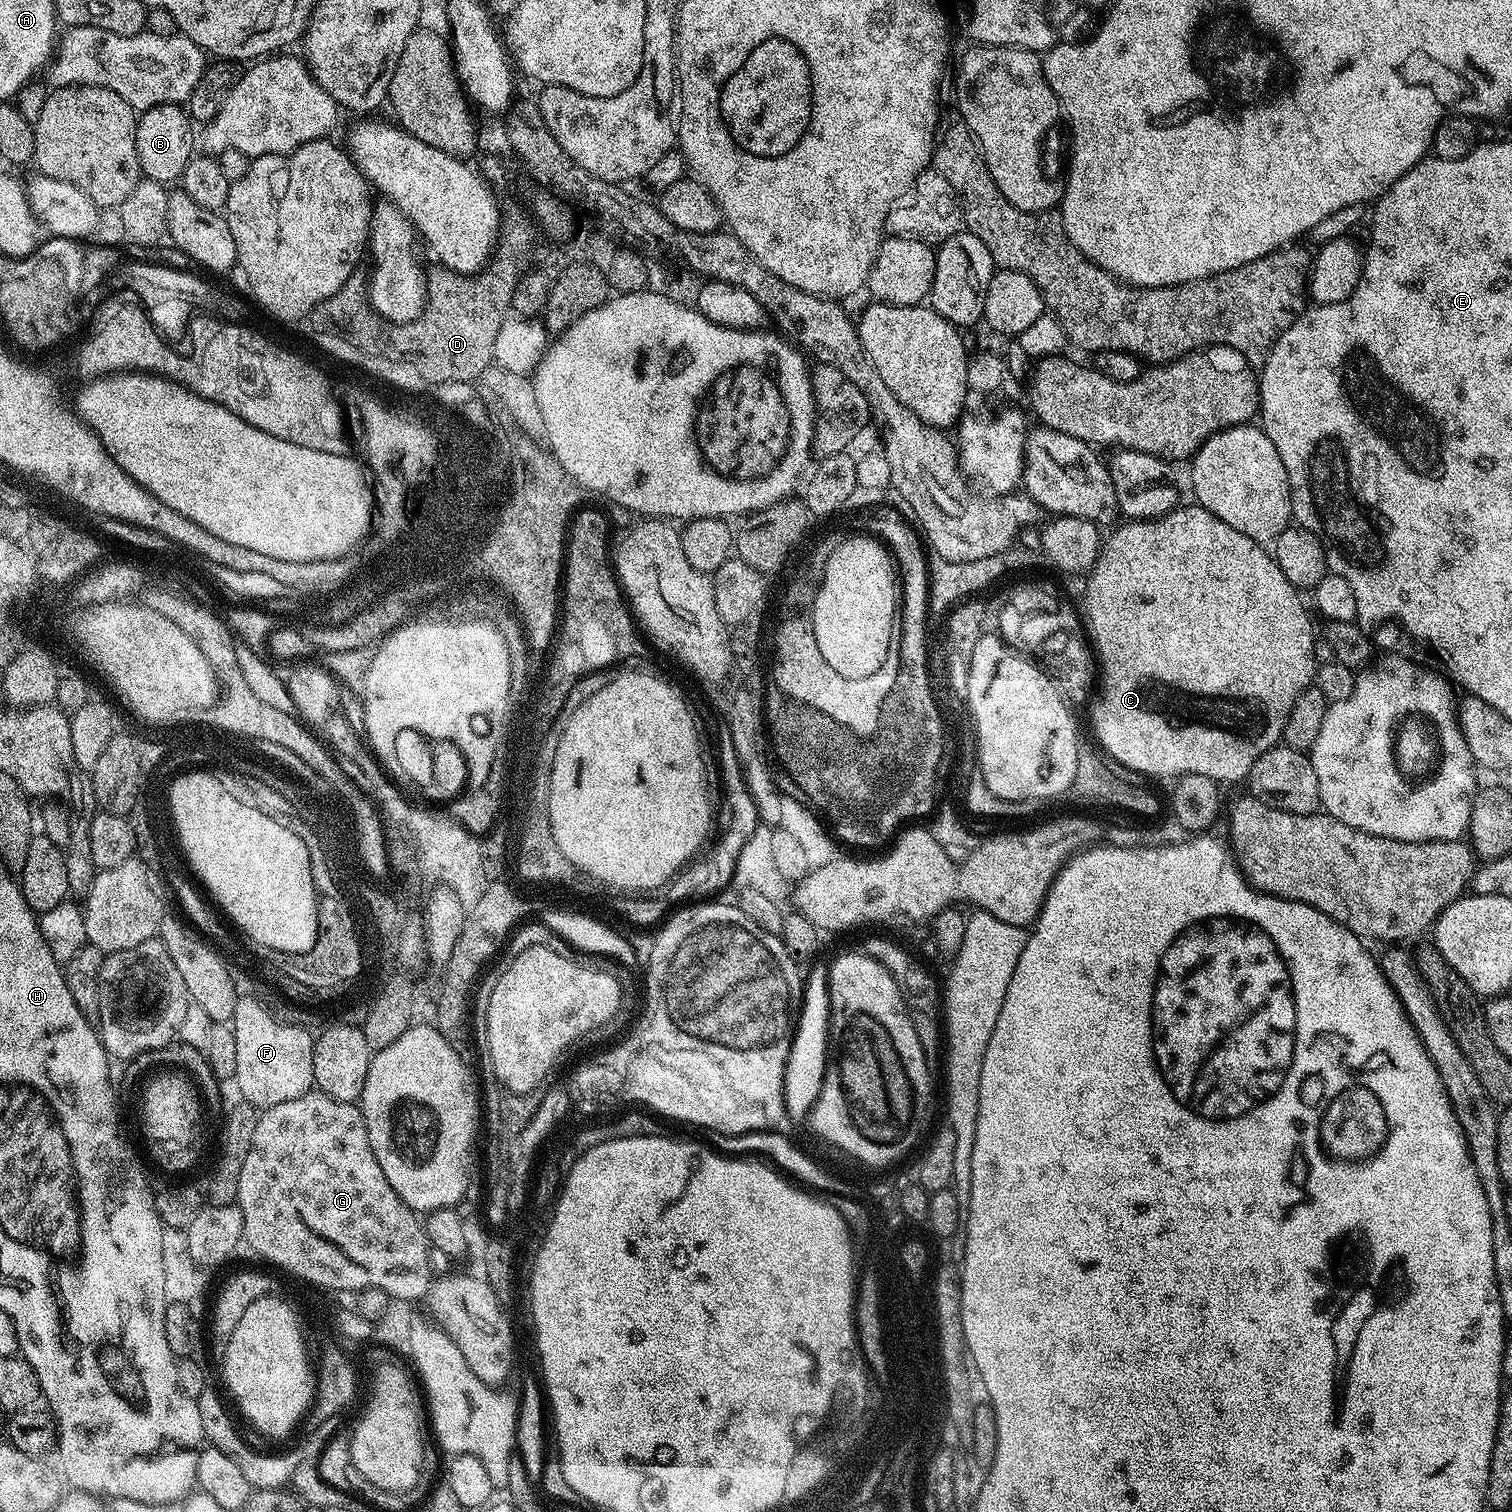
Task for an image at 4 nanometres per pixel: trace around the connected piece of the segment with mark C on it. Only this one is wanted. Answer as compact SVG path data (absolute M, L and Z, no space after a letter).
M1177 506L1164 516L1159 516L1156 519L1133 519L1131 522L1121 523L1112 533L1117 532L1114 533L1109 540L1107 537L1107 539L1103 541L1096 565L1092 568L1091 572L1087 573L1088 593L1084 596L1084 608L1088 611L1089 633L1087 632L1087 635L1090 637L1090 644L1094 649L1095 659L1098 661L1098 692L1100 688L1101 696L1101 700L1092 708L1092 732L1096 735L1092 736L1094 737L1095 743L1099 745L1108 756L1109 754L1112 755L1122 767L1129 768L1132 772L1141 772L1144 776L1172 776L1171 778L1189 776L1190 774L1202 774L1206 778L1210 778L1211 780L1219 782L1221 785L1227 786L1227 784L1234 783L1235 780L1243 781L1245 777L1247 777L1248 771L1254 766L1254 762L1258 762L1258 758L1262 758L1262 754L1266 754L1266 750L1275 748L1281 743L1284 735L1284 727L1290 718L1290 712L1294 710L1294 704L1298 702L1300 695L1313 683L1318 667L1314 647L1318 636L1317 633L1312 633L1312 620L1308 617L1308 608L1304 605L1303 598L1300 597L1303 596L1301 589L1295 588L1295 586L1285 578L1282 570L1276 565L1276 557L1272 555L1271 551L1269 551L1265 545L1246 538L1246 534L1238 534L1238 530L1234 530L1234 526L1226 526L1226 522L1222 522L1222 518L1210 514L1210 510L1199 506L1191 507L1192 508L1184 508L1184 506Z

